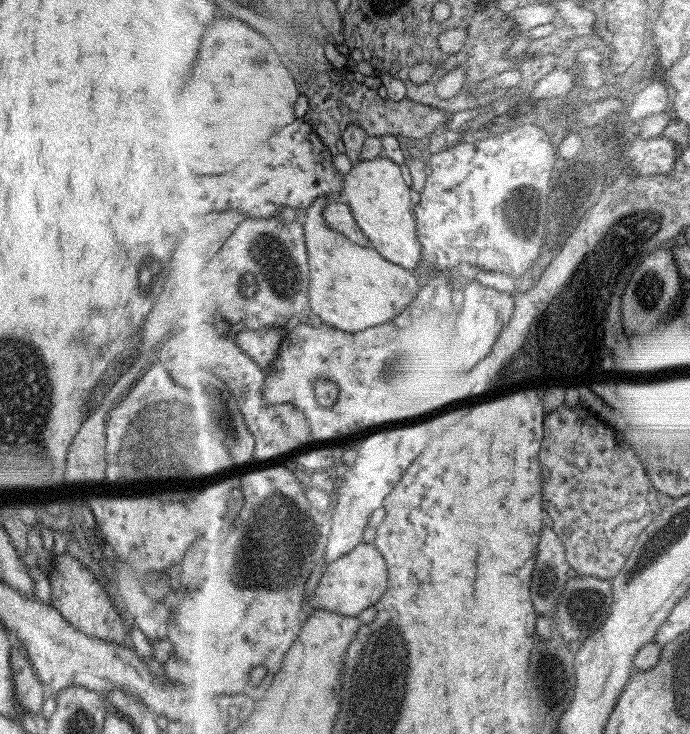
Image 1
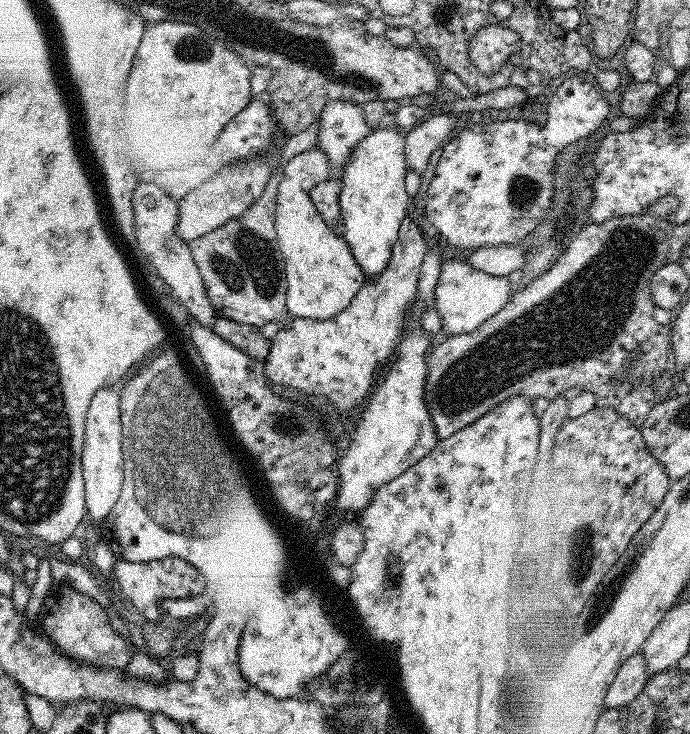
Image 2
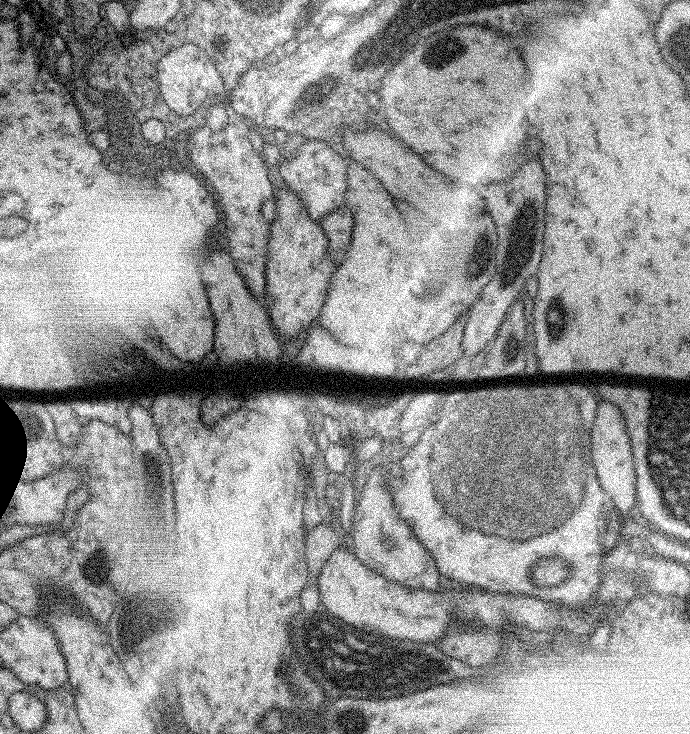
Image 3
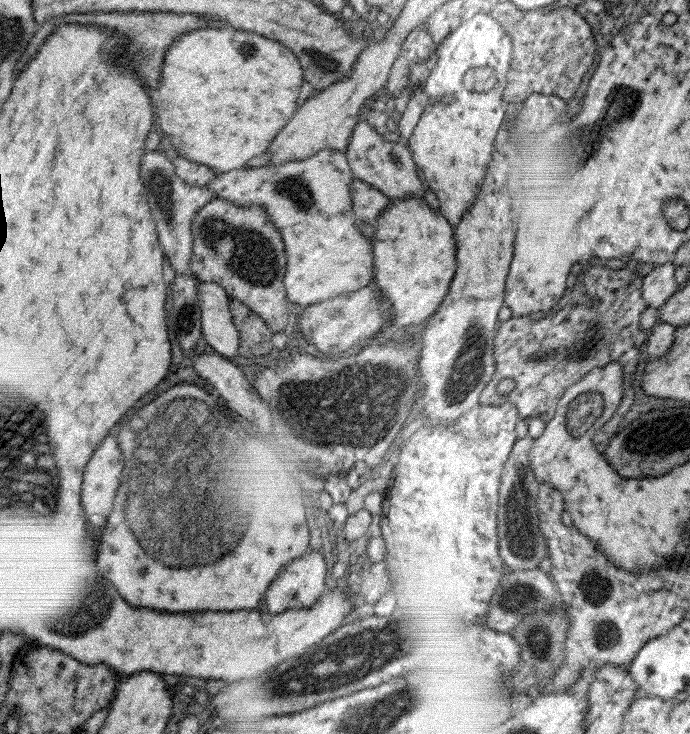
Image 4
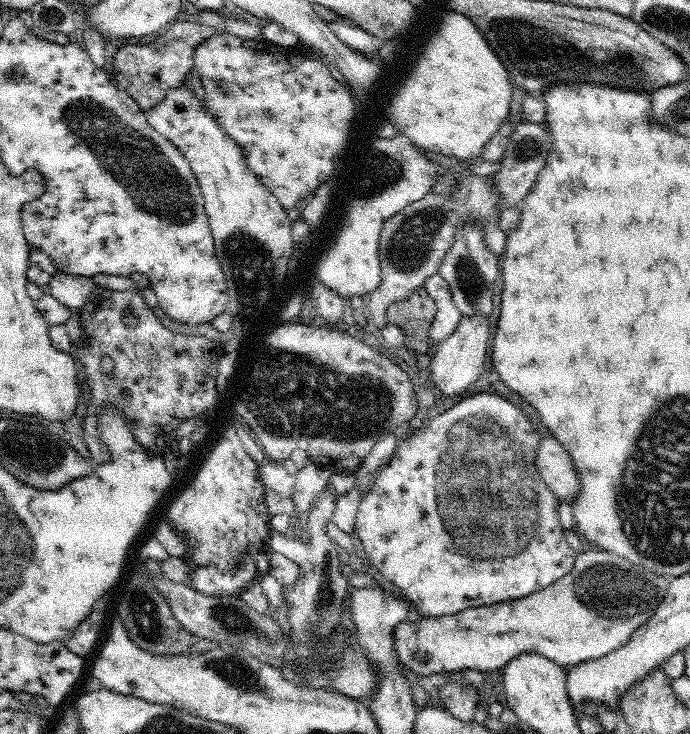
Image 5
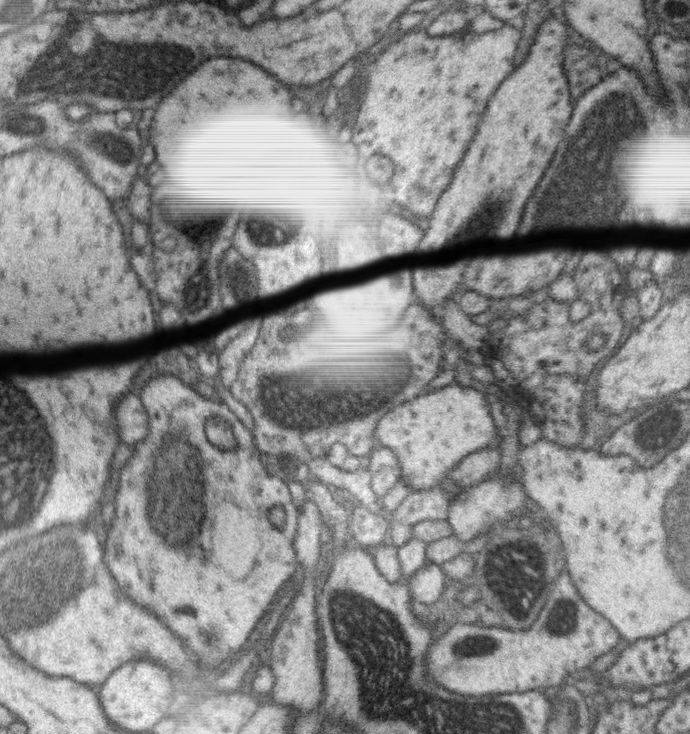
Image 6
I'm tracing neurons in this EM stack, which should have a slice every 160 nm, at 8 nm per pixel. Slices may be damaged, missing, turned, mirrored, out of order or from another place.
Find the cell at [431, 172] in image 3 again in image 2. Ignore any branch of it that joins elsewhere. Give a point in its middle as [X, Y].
[222, 198]

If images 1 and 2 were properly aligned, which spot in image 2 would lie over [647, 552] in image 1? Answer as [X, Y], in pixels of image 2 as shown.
[637, 550]

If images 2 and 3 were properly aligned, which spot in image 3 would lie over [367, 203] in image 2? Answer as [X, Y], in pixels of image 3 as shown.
[302, 232]

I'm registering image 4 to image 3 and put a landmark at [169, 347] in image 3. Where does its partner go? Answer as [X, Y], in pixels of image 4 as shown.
[535, 309]

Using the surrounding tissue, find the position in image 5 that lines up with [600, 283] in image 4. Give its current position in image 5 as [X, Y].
[122, 290]

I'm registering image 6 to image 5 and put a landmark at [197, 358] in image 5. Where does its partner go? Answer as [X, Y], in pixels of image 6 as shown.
[499, 335]

